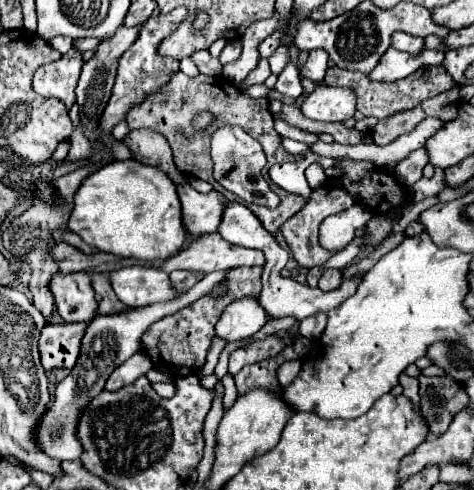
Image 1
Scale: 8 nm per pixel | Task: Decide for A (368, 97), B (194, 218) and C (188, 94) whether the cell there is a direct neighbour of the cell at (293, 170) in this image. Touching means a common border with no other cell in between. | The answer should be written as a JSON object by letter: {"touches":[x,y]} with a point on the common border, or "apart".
{"A":"apart","B":"apart","C":{"touches":[284,161]}}

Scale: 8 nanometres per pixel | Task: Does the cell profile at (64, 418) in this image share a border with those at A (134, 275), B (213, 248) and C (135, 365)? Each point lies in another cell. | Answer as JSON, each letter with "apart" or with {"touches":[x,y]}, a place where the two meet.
{"A":{"touches":[157,302]},"B":{"touches":[216,270]},"C":{"touches":[120,365]}}

